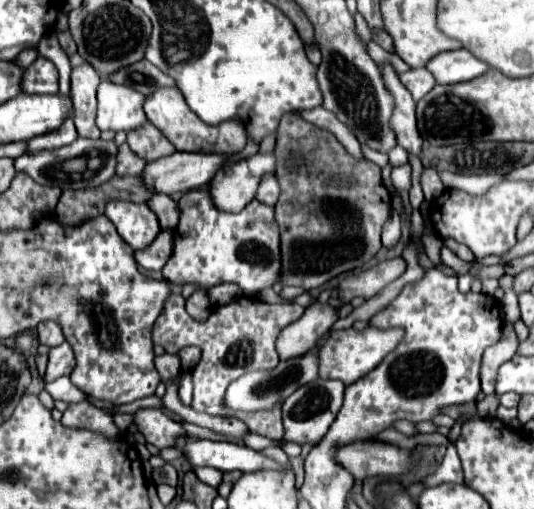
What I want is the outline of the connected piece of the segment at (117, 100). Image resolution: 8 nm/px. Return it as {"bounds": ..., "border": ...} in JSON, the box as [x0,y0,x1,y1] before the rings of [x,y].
{"bounds":[98,80,144,130],"border":[[[102,80],[98,86],[98,118],[100,130],[132,130],[140,126],[144,116],[144,96],[124,84]]]}

